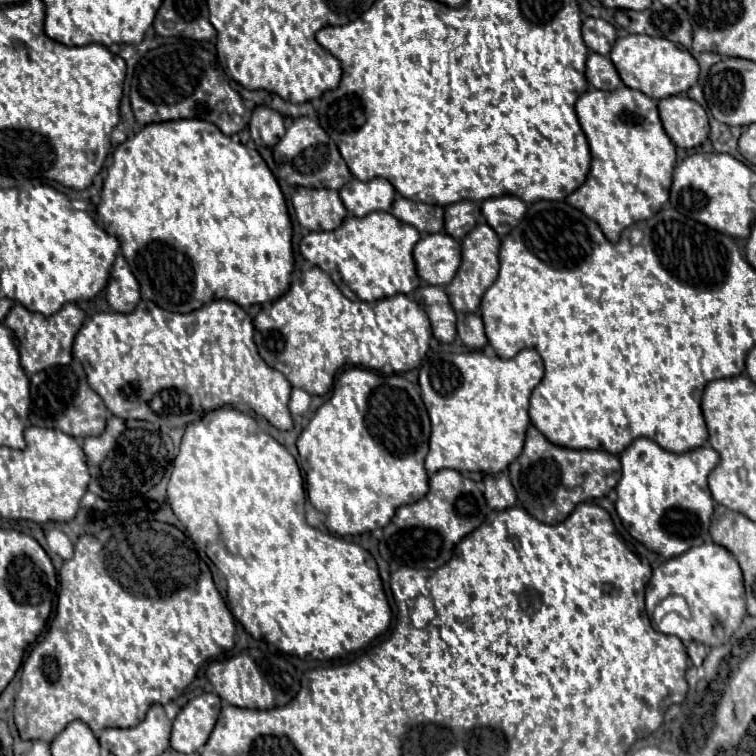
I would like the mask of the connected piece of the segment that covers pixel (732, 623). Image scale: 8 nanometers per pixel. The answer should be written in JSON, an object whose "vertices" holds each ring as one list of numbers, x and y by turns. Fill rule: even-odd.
{"vertices":[[709,542,709,544,701,544,701,546,691,548,681,556,665,560,661,566,655,568,655,572,647,584,647,592,645,592,647,614,651,616,655,606,671,594,683,596,689,604,689,610,691,610,691,624,689,626,695,632,689,632,689,634,697,642,692,641,686,646,690,662,687,670,691,666,695,666,692,663,701,663,700,666,695,666,697,676,702,678,701,681,715,680,720,664,727,659,726,651,728,651,728,657,731,654,731,634,739,628,743,616,747,614,743,576,741,576,741,568,739,568,735,556,727,548,723,548,715,542],[709,649,715,649,715,667,713,665,712,671,711,669,703,671,701,666,703,666]]}

